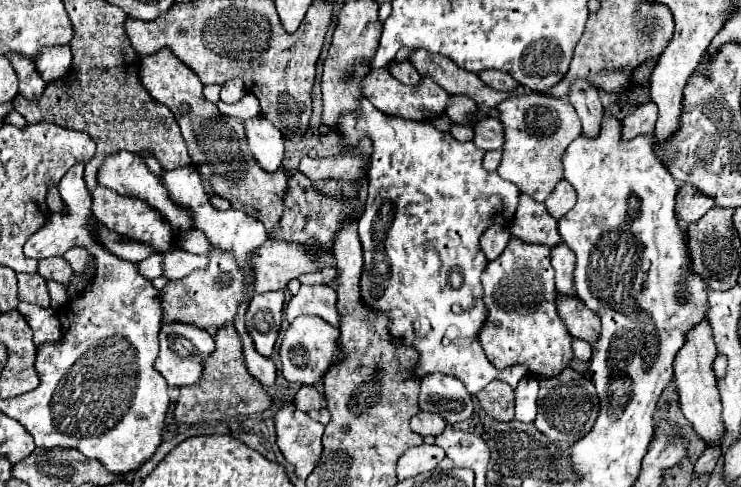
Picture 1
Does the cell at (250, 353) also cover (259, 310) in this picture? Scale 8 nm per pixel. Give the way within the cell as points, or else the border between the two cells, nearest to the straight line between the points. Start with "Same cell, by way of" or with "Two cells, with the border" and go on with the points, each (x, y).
Two cells, with the border (250, 297), (249, 307), (245, 314), (246, 329), (248, 330), (250, 337), (252, 338), (256, 351), (260, 353), (261, 356), (272, 357)

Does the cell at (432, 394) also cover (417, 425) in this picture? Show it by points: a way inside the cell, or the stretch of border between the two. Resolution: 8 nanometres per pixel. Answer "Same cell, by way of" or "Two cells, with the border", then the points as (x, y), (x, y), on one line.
Two cells, with the border (421, 410), (430, 413), (437, 413), (440, 417), (442, 417), (442, 419), (444, 419), (444, 421), (446, 421), (447, 424)

